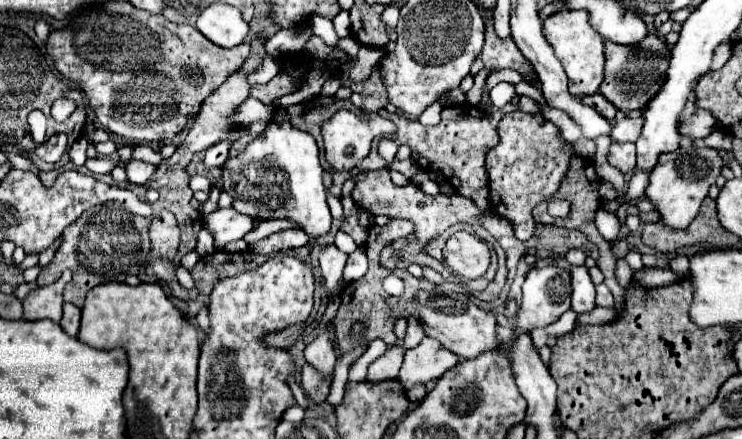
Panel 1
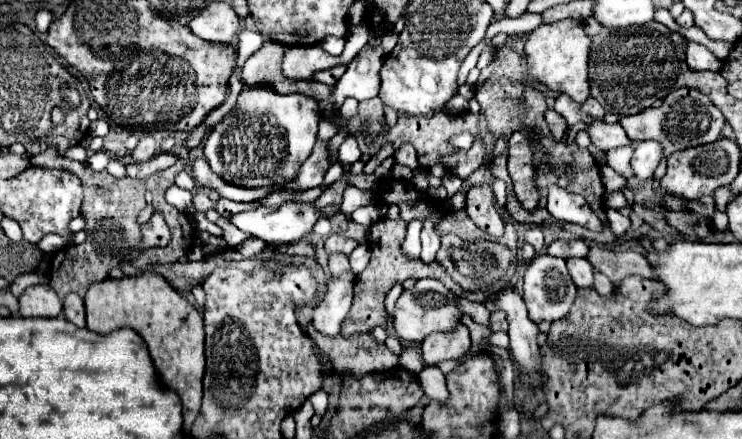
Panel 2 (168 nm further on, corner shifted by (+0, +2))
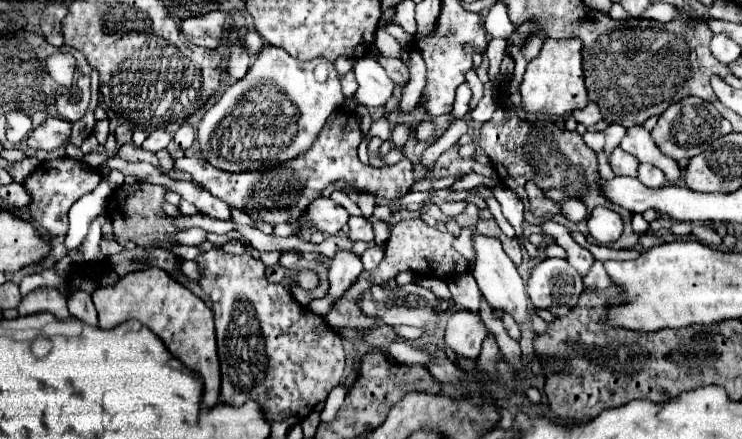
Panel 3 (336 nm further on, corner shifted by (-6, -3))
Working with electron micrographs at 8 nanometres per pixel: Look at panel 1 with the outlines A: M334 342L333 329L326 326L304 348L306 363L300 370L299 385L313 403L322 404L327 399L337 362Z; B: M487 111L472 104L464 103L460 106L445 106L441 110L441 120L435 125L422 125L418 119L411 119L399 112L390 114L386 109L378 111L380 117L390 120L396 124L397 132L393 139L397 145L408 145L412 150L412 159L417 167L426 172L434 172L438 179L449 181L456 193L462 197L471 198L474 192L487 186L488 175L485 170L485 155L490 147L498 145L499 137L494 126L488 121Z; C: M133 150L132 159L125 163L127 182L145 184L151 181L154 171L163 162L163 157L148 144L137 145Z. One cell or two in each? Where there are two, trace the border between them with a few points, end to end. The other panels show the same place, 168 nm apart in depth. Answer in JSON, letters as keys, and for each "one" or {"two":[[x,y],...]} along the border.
{"A":{"two":[[306,363],[309,363],[320,374],[330,379]]},"B":"one","C":{"two":[[132,159],[138,158],[146,162],[149,161],[157,166]]}}

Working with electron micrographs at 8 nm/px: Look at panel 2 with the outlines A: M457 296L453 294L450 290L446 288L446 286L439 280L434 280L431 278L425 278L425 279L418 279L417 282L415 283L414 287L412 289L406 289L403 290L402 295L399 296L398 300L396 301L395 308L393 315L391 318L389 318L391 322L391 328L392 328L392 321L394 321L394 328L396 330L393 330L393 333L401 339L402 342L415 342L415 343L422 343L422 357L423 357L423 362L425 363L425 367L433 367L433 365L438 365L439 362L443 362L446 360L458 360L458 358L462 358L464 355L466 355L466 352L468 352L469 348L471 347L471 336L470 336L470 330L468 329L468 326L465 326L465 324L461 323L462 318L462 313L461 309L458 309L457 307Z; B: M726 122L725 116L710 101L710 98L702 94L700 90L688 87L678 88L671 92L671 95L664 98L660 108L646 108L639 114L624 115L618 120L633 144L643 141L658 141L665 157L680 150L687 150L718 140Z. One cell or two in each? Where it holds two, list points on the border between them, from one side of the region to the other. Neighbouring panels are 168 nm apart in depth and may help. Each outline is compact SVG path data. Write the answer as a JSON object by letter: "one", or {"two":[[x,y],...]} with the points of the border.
{"A":{"two":[[461,324],[454,330],[430,333],[422,342]]},"B":"one"}

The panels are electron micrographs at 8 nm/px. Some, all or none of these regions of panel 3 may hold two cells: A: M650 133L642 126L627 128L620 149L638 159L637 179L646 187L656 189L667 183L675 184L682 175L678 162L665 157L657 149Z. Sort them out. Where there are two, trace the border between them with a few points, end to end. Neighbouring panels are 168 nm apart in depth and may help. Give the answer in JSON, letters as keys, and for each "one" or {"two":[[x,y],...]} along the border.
{"A":{"two":[[639,162],[653,164],[663,173],[668,182]]}}

